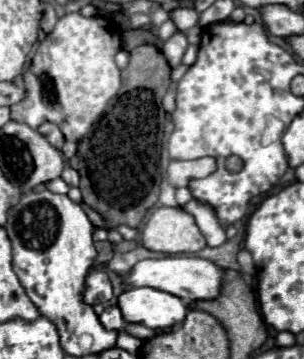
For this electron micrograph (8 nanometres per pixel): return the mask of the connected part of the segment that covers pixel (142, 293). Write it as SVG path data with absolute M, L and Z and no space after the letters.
M131 288L119 296L125 322L145 324L147 328L171 328L183 324L189 308L173 294L155 288Z

